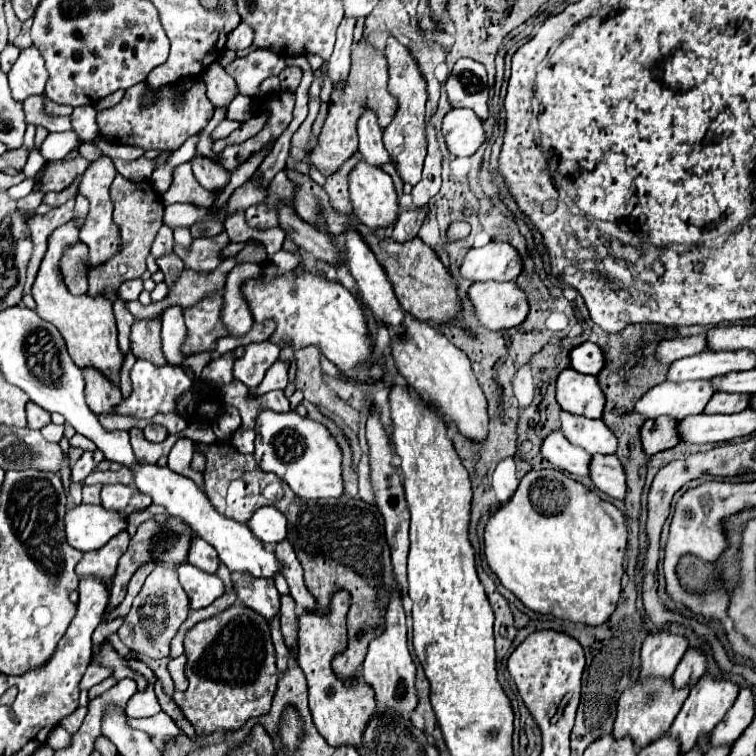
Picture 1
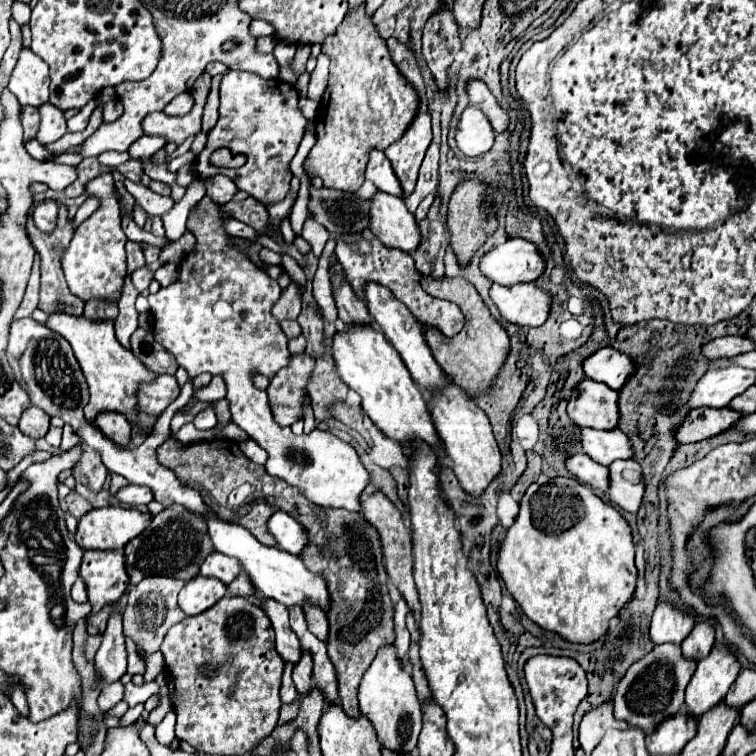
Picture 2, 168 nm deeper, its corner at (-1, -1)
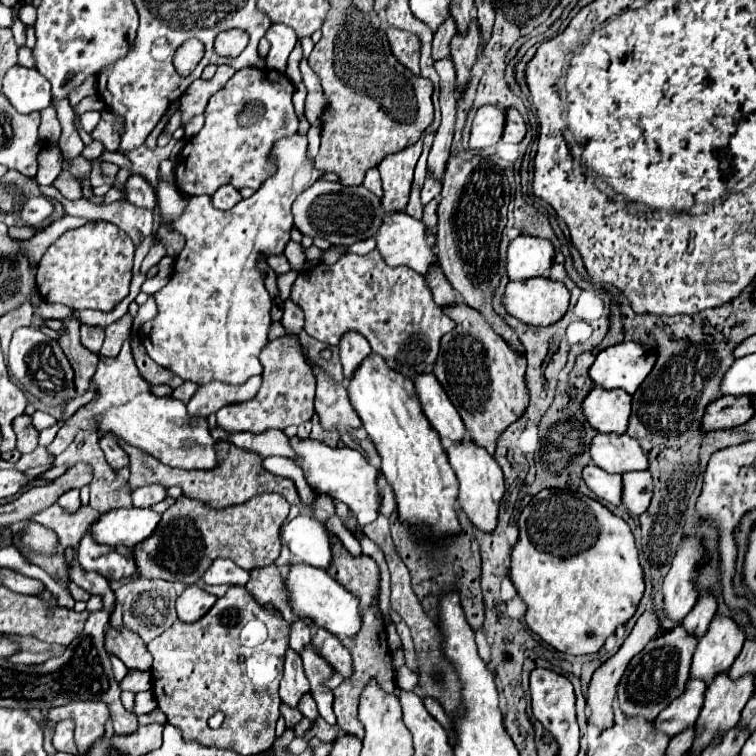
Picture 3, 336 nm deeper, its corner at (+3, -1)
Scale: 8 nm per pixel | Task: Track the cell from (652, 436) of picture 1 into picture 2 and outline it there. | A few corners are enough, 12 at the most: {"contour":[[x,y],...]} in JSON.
{"contour":[[729,407],[693,409],[675,441],[697,443],[727,431],[741,413]]}

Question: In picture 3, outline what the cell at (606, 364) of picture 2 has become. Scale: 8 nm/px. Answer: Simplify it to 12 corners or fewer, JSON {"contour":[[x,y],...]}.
{"contour":[[637,341],[603,349],[589,369],[599,387],[633,395],[657,351]]}

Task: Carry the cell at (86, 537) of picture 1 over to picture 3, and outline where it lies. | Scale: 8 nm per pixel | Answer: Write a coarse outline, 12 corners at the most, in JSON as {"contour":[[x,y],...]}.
{"contour":[[129,507],[91,525],[101,545],[135,547],[161,515]]}

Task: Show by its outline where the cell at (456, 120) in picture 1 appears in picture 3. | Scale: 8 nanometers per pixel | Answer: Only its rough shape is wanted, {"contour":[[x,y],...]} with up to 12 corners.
{"contour":[[485,105],[471,127],[471,147],[495,145],[505,127],[505,109]]}

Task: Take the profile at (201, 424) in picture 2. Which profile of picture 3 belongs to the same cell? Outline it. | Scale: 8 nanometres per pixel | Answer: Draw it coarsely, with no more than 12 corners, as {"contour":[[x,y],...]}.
{"contour":[[256,375],[239,387],[221,381],[199,385],[187,403],[189,415],[217,413],[219,407],[254,397]]}

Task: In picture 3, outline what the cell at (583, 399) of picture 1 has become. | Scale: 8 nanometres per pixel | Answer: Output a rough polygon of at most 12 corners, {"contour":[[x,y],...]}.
{"contour":[[593,387],[583,413],[599,433],[625,433],[631,395]]}

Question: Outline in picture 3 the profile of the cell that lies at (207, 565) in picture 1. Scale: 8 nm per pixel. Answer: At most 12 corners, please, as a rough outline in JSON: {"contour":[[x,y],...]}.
{"contour":[[215,559],[205,571],[207,585],[245,585],[249,571],[231,559]]}

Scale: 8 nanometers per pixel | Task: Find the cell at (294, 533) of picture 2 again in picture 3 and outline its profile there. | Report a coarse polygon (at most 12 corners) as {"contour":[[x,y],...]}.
{"contour":[[303,511],[283,529],[299,563],[331,567],[329,533]]}

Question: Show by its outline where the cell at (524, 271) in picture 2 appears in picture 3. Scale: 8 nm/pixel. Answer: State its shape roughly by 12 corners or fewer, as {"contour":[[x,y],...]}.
{"contour":[[519,235],[507,251],[511,281],[545,275],[549,239]]}

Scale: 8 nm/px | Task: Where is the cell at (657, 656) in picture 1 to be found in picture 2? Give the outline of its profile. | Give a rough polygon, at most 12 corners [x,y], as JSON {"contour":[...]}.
{"contour":[[669,603],[657,605],[651,619],[655,645],[681,645],[693,619]]}

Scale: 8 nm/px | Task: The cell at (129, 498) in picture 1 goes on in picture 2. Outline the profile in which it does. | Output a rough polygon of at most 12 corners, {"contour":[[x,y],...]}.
{"contour":[[121,487],[115,499],[125,505],[153,501],[149,487]]}

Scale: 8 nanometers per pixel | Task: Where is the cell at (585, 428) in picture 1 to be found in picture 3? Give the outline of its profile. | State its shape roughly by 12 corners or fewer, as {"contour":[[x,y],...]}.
{"contour":[[595,435],[591,459],[607,473],[645,471],[629,435]]}

